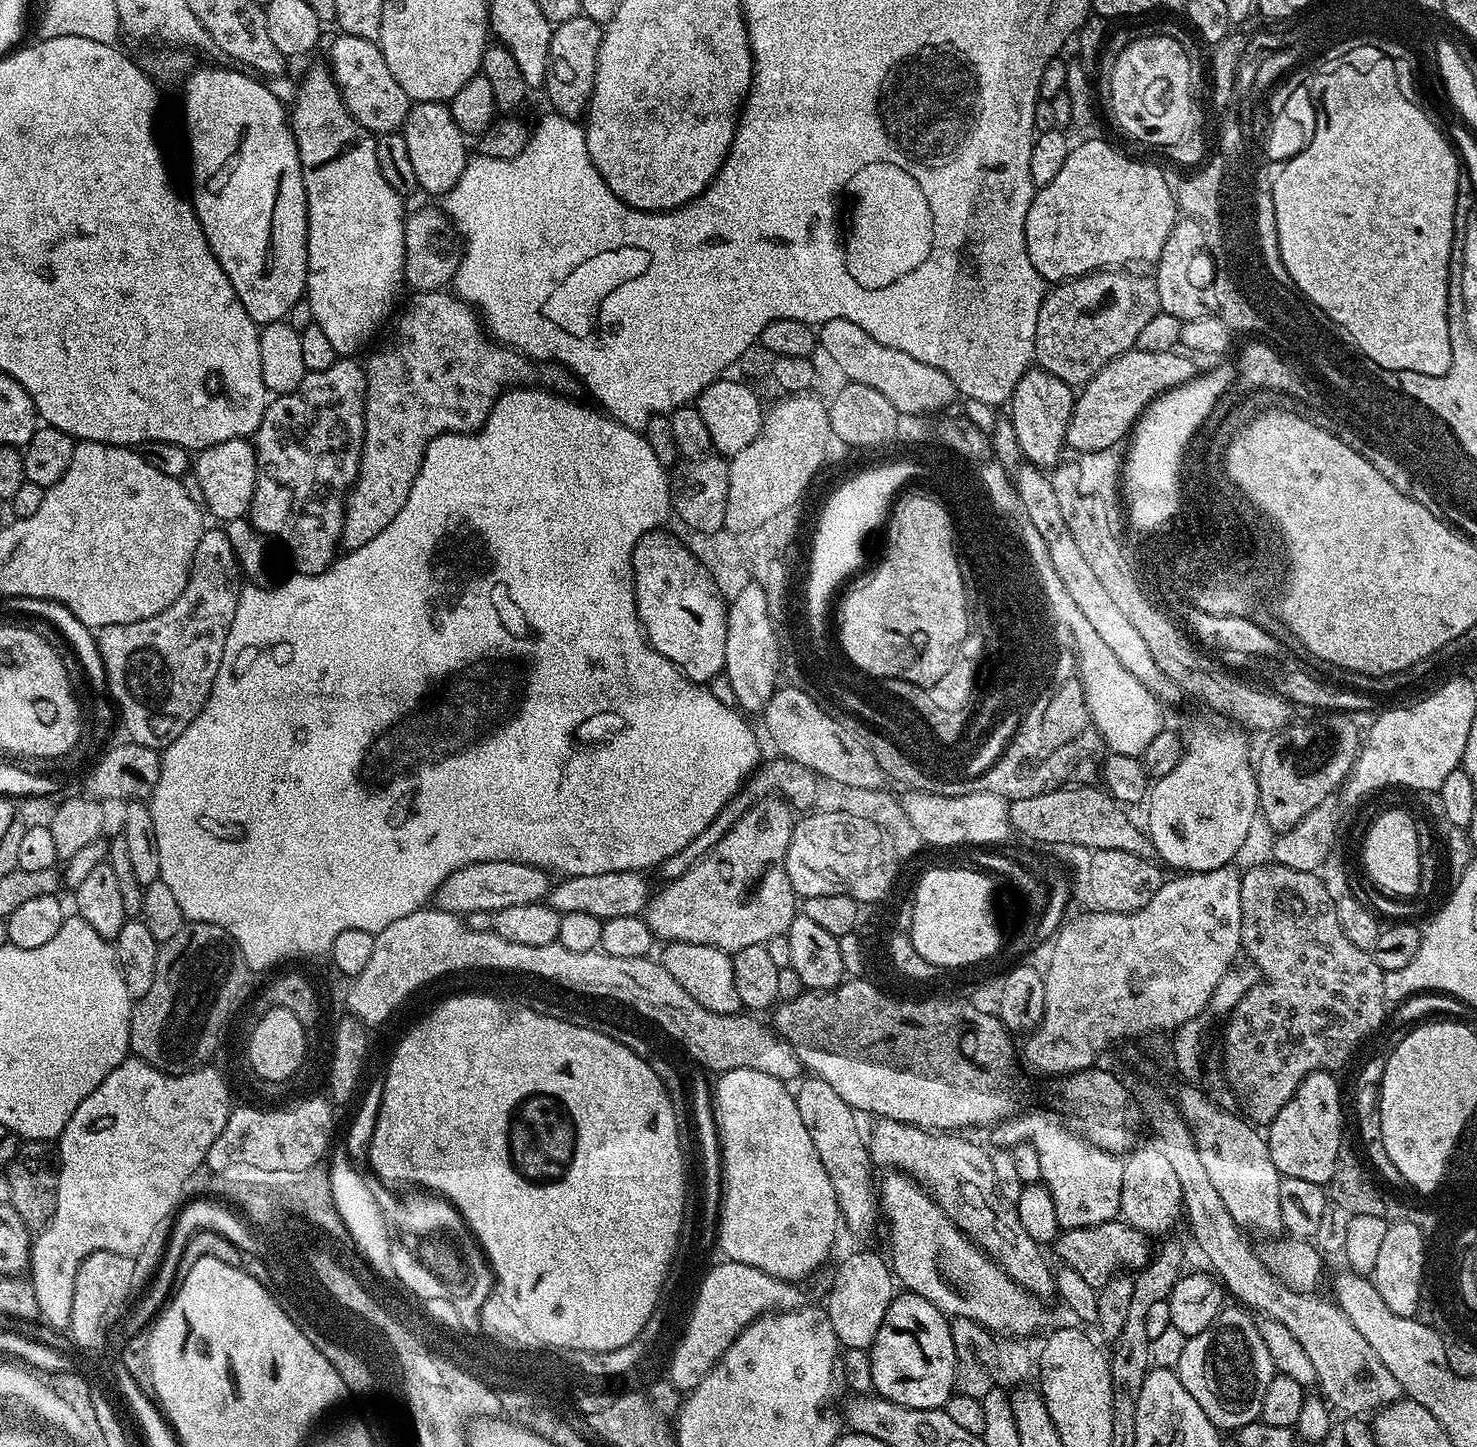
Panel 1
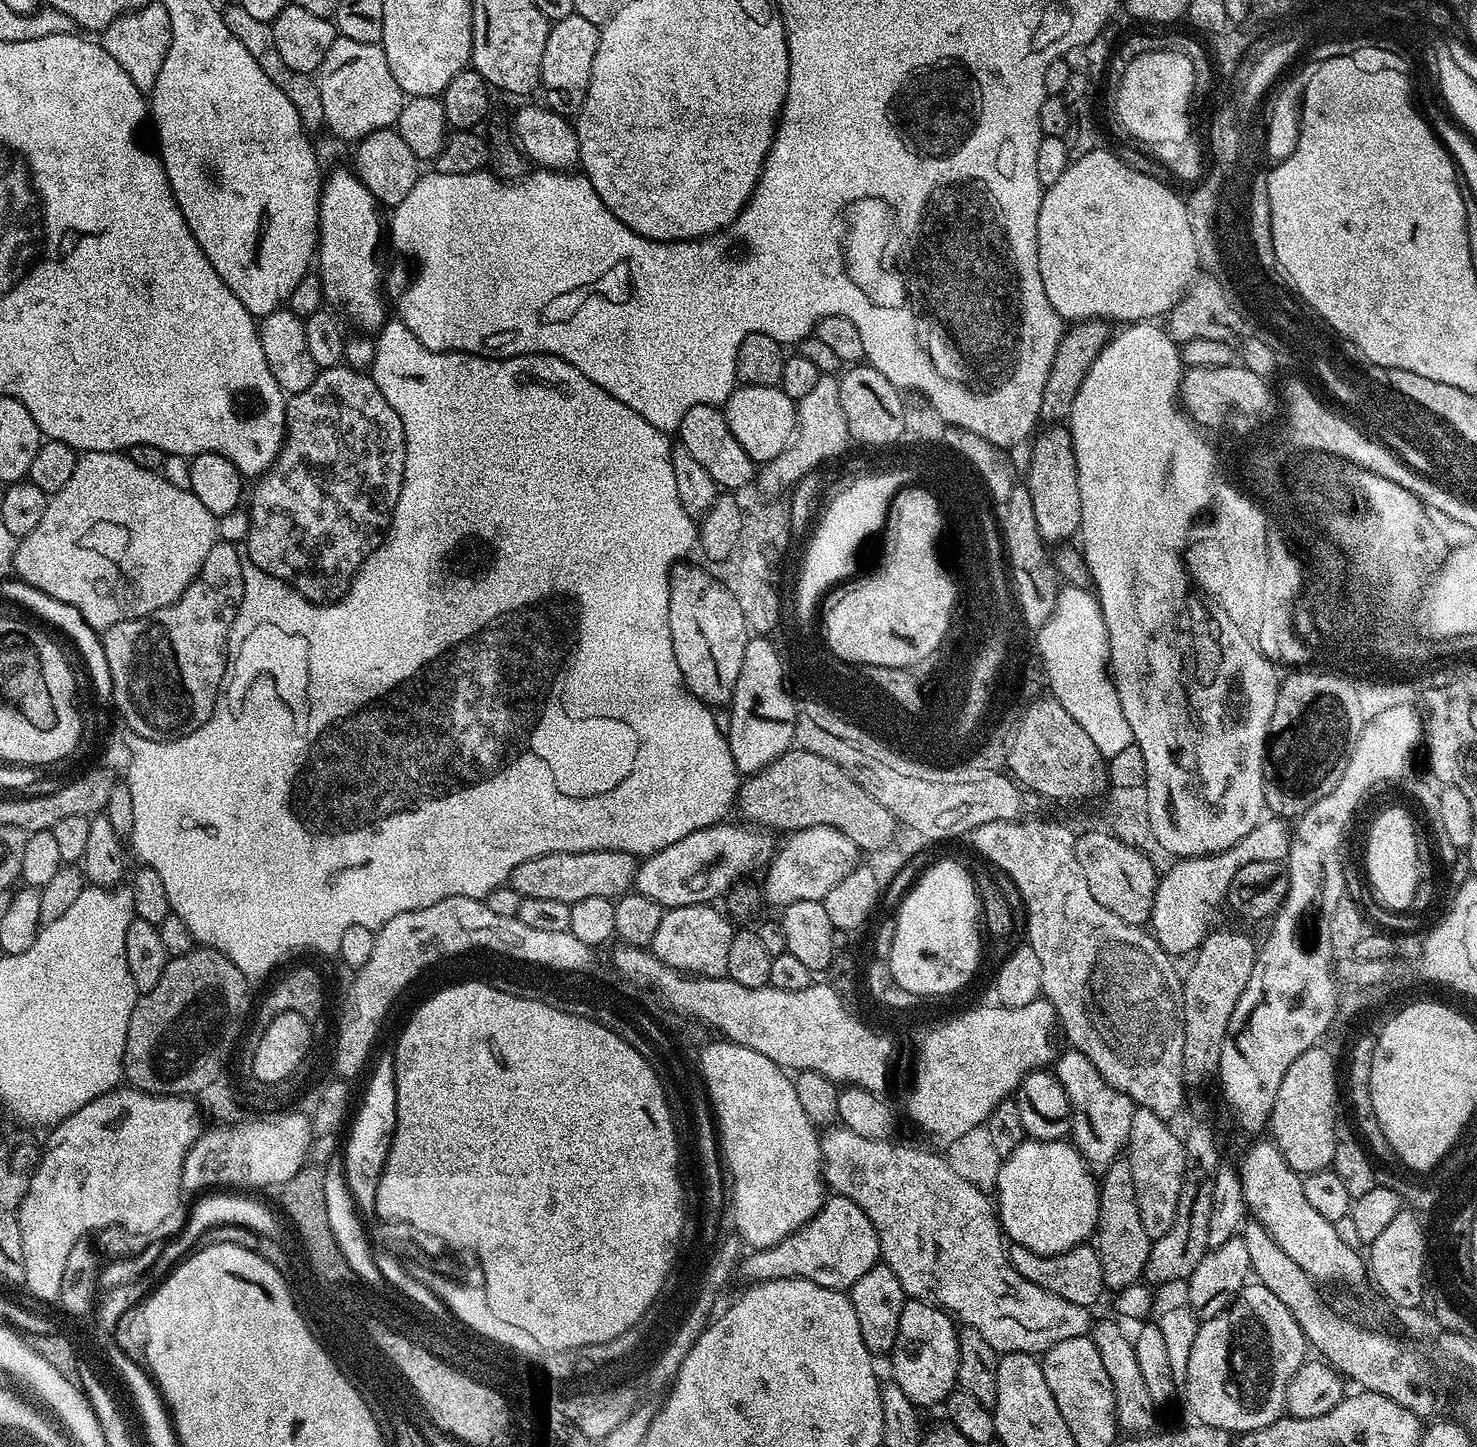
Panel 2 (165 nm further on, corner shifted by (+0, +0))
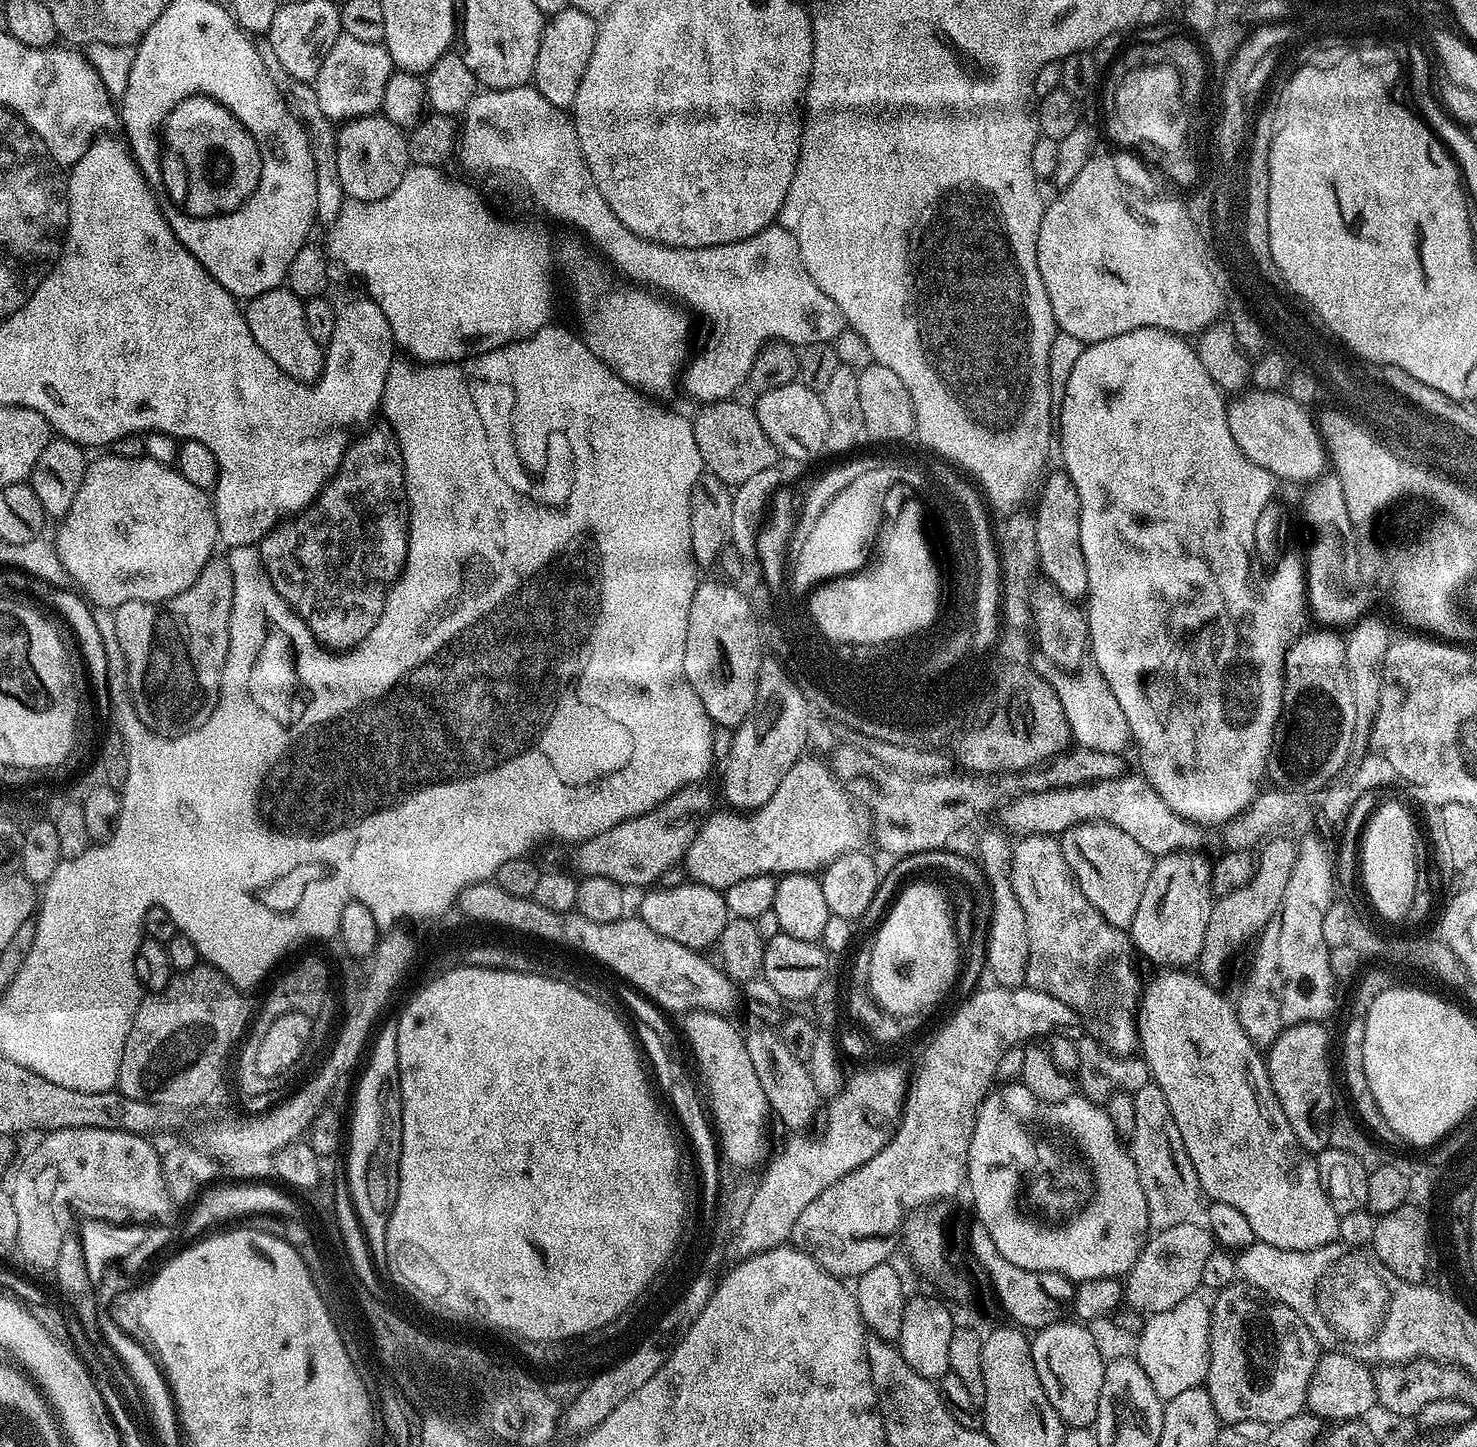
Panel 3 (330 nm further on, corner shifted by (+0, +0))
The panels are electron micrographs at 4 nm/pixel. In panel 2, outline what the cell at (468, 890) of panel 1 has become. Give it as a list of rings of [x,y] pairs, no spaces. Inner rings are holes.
[[[594,850],[593,852],[555,852],[542,854],[538,858],[530,858],[518,866],[514,866],[510,877],[510,887],[518,890],[521,898],[546,898],[557,902],[582,902],[582,898],[619,898],[629,891],[636,882],[637,857],[625,852]]]

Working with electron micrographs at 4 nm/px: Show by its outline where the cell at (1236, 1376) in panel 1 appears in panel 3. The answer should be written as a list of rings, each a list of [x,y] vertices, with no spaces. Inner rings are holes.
[[[1236,1296],[1225,1312],[1216,1310],[1212,1314],[1212,1358],[1206,1387],[1216,1401],[1216,1413],[1228,1426],[1246,1422],[1275,1426],[1301,1415],[1308,1403],[1312,1375],[1316,1373],[1316,1365],[1320,1363],[1322,1355],[1314,1334],[1306,1322],[1302,1322],[1302,1318],[1290,1310],[1290,1306],[1252,1296]]]

